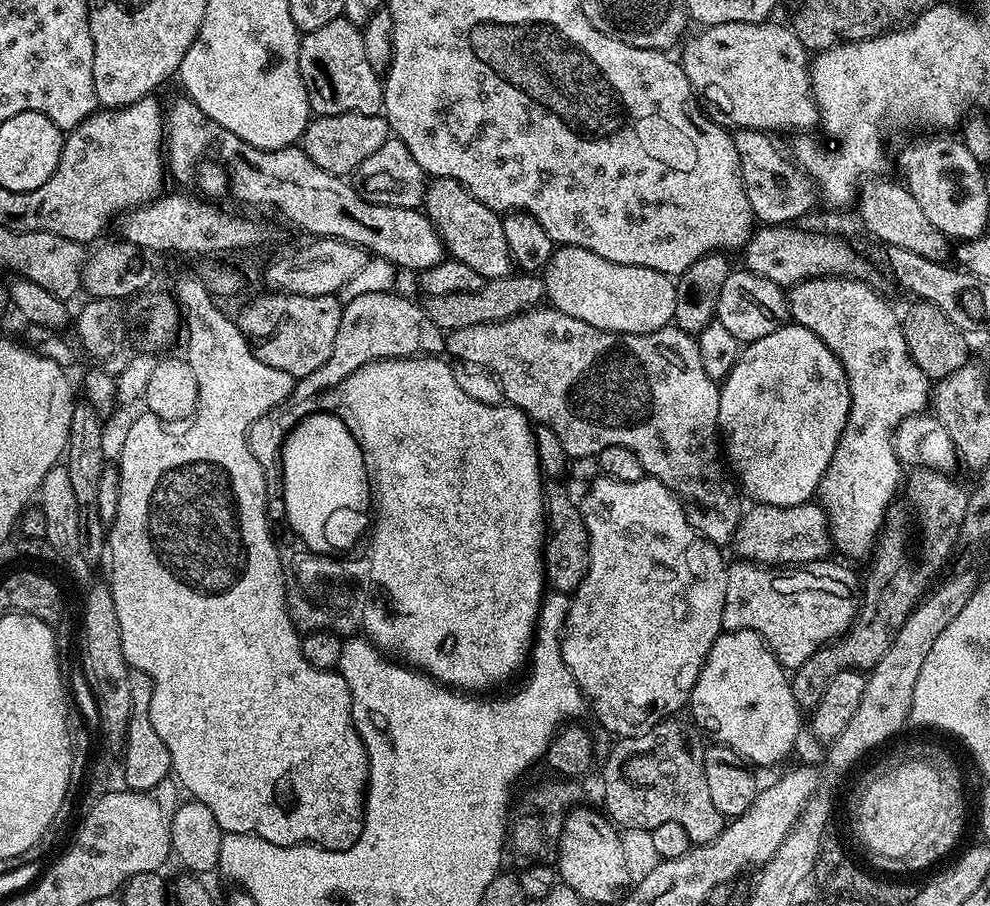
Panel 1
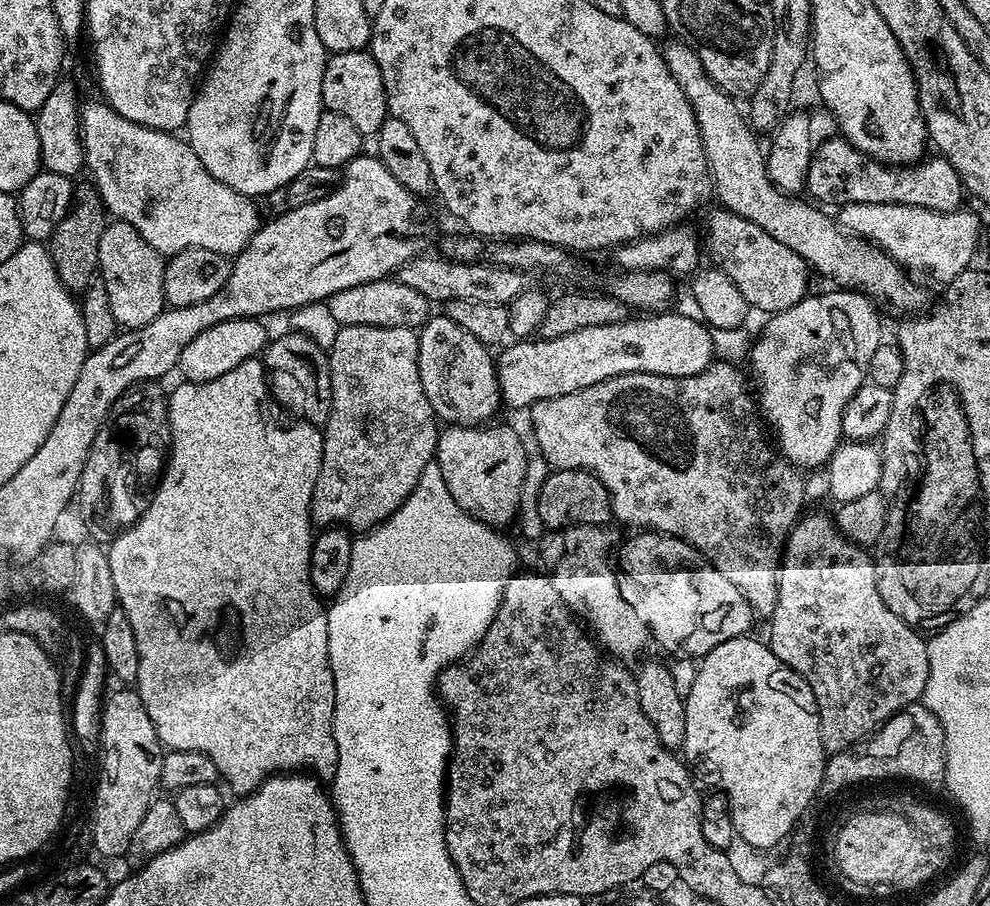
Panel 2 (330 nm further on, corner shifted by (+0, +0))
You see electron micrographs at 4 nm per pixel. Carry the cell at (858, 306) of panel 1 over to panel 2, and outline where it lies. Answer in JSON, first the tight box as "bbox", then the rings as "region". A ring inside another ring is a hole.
{"bbox":[706,206,809,314],"region":[[[716,206],[708,216],[706,252],[712,255],[711,263],[722,269],[734,286],[738,286],[749,309],[756,311],[757,308],[767,314],[785,312],[809,295],[808,263],[797,252],[790,250],[790,246],[782,246],[778,238],[770,238],[762,226],[754,226],[754,222],[736,216],[723,206]]]}

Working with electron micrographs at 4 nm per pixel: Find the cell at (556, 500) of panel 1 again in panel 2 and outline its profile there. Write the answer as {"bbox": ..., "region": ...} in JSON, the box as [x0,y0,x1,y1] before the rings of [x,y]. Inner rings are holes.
{"bbox":[434,422,530,530],"region":[[[488,422],[479,427],[464,427],[458,424],[445,427],[436,437],[434,463],[442,470],[442,478],[450,490],[450,498],[454,498],[454,502],[458,502],[458,506],[462,506],[466,514],[492,528],[504,530],[511,520],[513,523],[517,519],[520,511],[520,495],[530,452],[524,449],[523,438],[510,425],[496,423]]]}

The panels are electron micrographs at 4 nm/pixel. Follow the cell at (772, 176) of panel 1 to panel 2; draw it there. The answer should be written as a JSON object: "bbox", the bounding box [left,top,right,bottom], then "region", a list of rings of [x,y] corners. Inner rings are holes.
{"bbox":[806,138,966,212],"region":[[[843,138],[824,140],[815,145],[808,167],[806,192],[813,201],[824,204],[905,204],[939,212],[961,207],[966,189],[949,160],[925,158],[918,164],[889,166],[861,154]]]}

